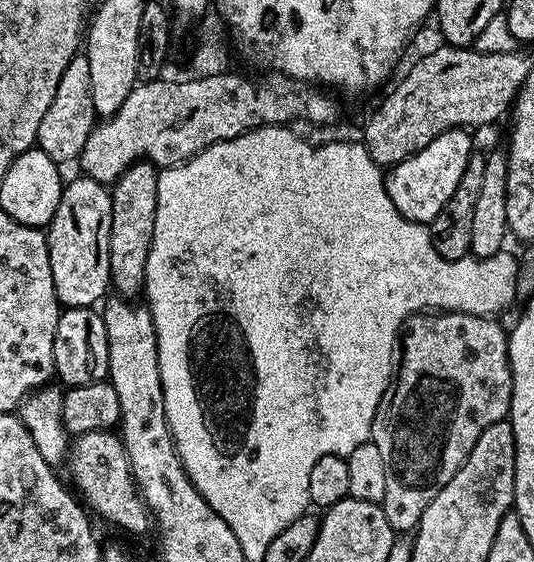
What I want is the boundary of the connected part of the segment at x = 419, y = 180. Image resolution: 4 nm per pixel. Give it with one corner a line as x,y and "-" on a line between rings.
473,121
452,123
444,130
440,130
440,134
436,134
436,138
432,138
432,142
428,142
428,146
387,163
382,169
384,194
388,194
388,198
404,214
408,214
408,218
423,222
434,220
436,214
440,214
440,210
444,210
444,206
448,206
448,202
452,202
452,198
456,198
460,186
464,186
464,178
468,176
472,162
480,154
478,143
481,142
482,136
478,133
477,127
479,128
479,125

